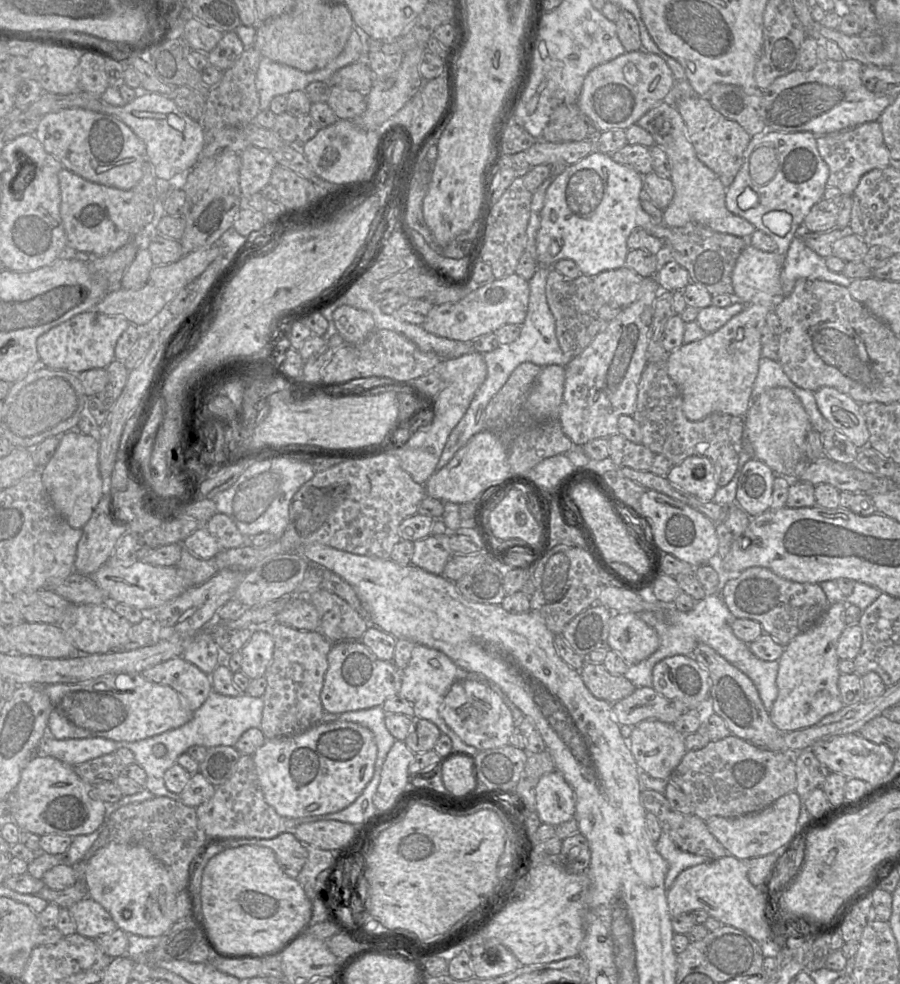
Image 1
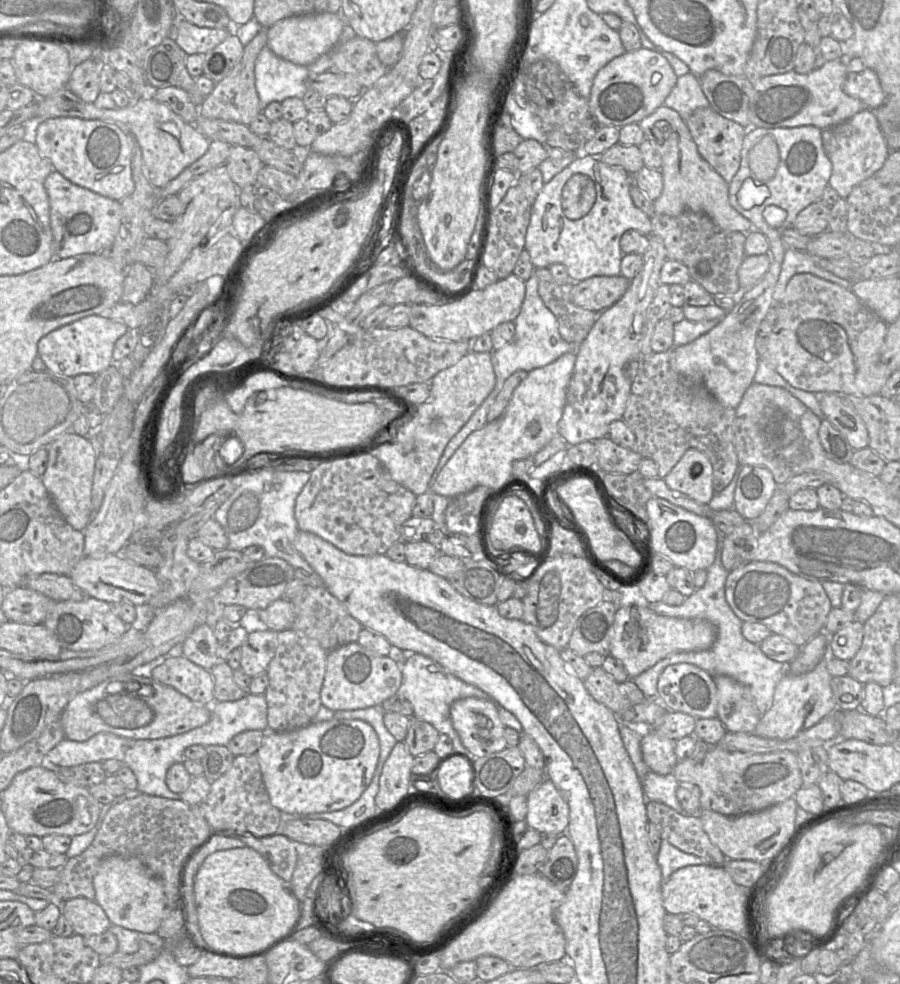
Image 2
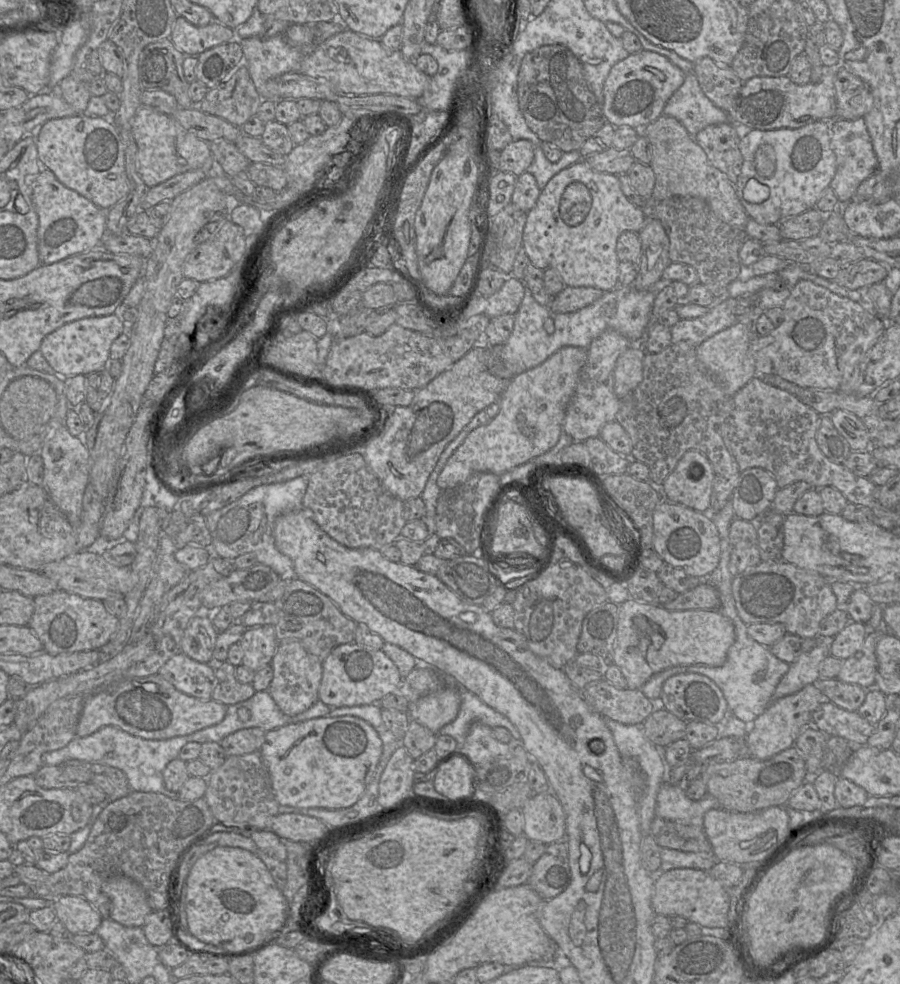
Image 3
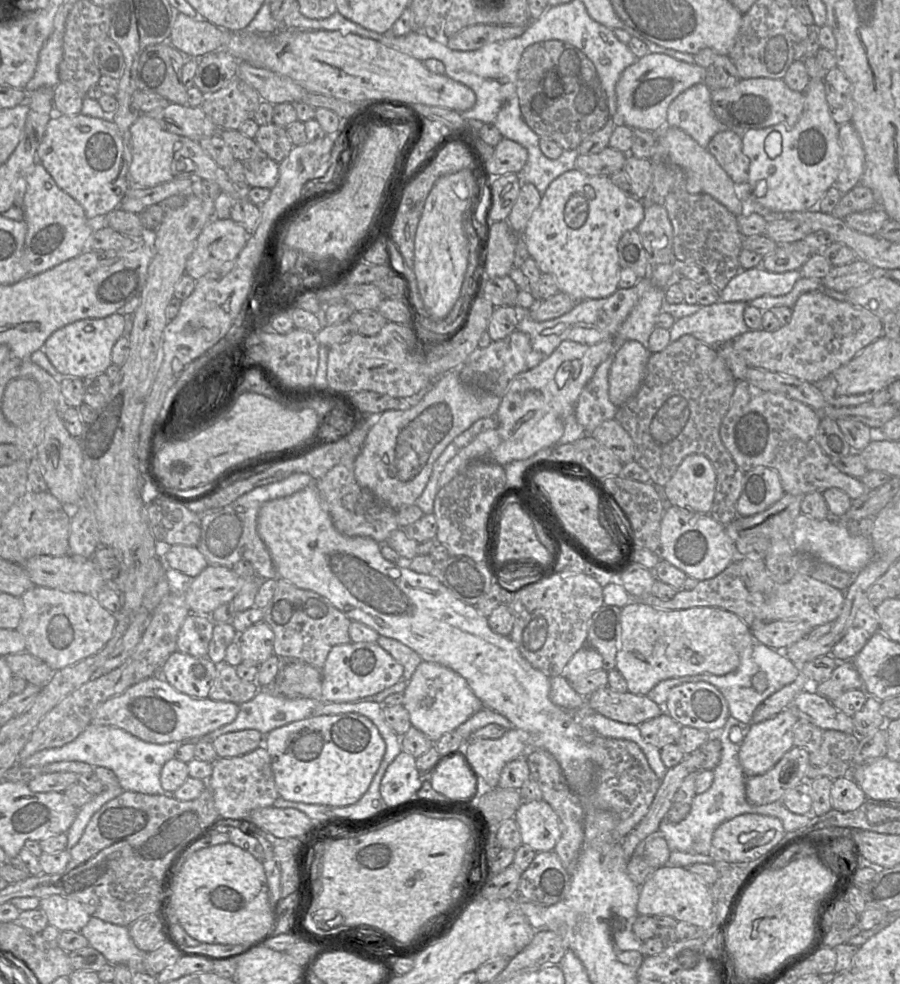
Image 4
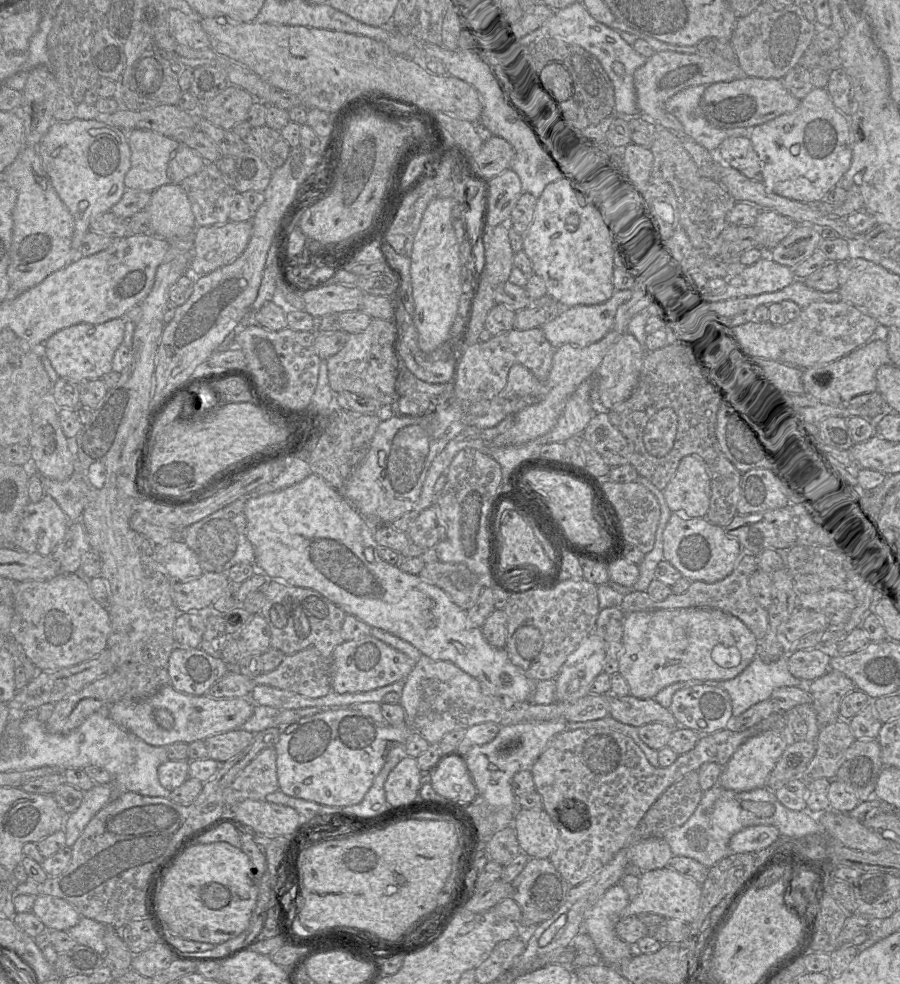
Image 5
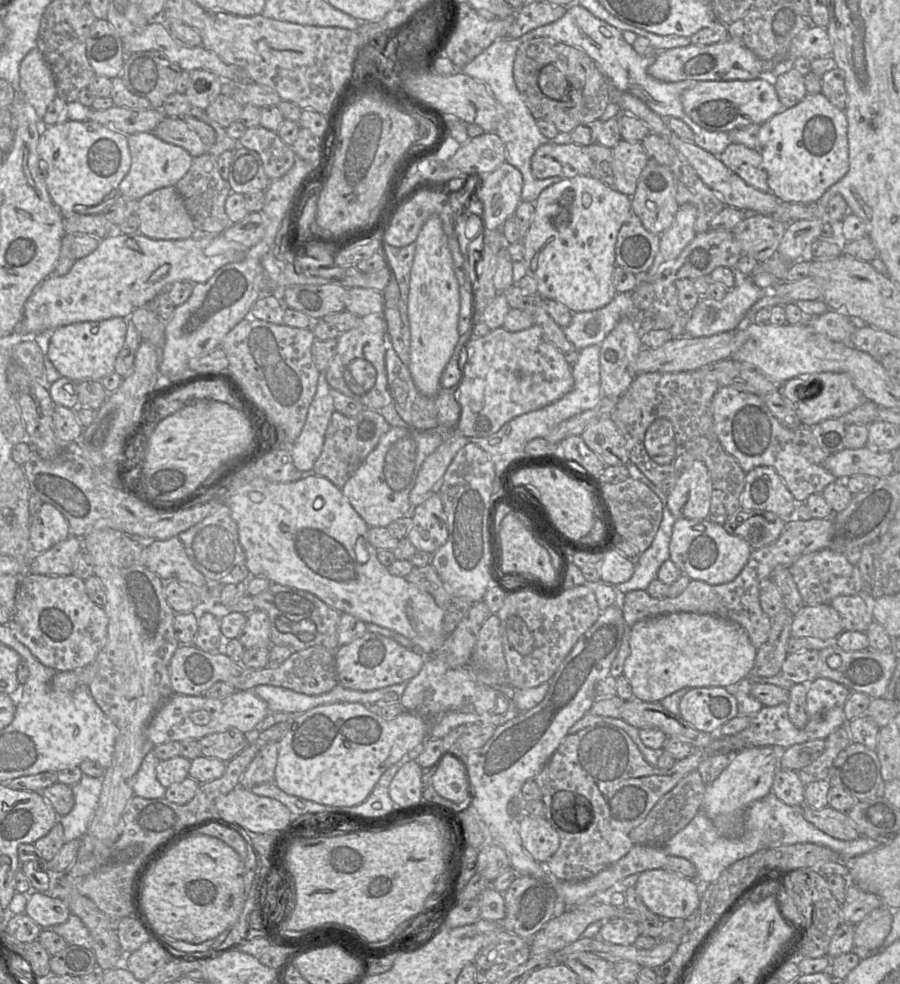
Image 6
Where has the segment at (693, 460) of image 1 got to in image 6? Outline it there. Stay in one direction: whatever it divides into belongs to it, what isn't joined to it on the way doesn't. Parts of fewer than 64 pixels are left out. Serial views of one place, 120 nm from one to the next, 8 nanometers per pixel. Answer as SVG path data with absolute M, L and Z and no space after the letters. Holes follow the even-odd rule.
M694 461L678 478L667 495L667 505L675 519L707 519L712 497L712 481L706 465Z

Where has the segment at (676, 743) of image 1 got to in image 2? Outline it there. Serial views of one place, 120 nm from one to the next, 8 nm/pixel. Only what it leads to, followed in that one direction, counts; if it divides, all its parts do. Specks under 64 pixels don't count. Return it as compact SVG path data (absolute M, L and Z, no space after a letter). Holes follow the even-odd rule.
M649 728L649 732L641 739L641 752L643 761L650 771L659 775L672 773L678 763L675 754L676 741Z

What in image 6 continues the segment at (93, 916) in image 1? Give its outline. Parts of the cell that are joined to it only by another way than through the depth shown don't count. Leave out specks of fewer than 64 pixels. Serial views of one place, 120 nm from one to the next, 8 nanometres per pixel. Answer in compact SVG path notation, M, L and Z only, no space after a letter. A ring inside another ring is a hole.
M33 890L27 895L25 914L42 929L64 923L68 919L70 910L61 899Z

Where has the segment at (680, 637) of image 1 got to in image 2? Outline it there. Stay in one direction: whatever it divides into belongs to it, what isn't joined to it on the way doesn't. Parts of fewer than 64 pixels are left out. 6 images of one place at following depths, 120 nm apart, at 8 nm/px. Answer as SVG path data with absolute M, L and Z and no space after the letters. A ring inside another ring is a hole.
M716 528L717 550L711 566L707 568L707 579L703 587L697 589L691 596L686 597L683 604L670 606L665 603L649 603L648 607L655 613L677 619L706 619L717 628L717 637L713 645L703 651L684 651L670 654L658 661L632 679L646 698L658 699L657 684L663 670L672 664L689 663L705 670L712 677L729 676L746 686L760 715L766 713L772 706L775 688L781 678L787 673L787 665L774 661L764 655L758 644L747 641L741 632L742 621L734 614L725 598L725 582L728 571L723 567L721 553L724 534Z

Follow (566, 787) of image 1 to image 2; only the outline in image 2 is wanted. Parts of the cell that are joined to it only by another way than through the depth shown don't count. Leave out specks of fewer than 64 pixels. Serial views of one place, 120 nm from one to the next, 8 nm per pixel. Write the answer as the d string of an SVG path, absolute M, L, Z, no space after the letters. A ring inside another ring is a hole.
M545 779L527 795L526 822L539 833L562 835L569 824L569 806L562 792Z

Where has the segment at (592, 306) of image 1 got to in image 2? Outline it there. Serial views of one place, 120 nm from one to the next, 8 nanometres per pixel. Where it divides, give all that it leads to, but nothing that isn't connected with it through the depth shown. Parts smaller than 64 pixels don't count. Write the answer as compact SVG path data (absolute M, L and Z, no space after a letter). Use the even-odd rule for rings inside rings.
M537 268L534 273L538 277L538 293L556 317L562 339L569 343L581 344L601 312L574 305L571 302L574 284L557 283L548 268Z

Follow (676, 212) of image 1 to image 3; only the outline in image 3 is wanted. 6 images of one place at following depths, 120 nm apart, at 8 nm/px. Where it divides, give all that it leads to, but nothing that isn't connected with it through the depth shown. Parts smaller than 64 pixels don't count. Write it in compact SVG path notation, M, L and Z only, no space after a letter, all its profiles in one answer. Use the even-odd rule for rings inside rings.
M662 114L645 126L641 133L649 139L653 147L653 159L650 165L656 178L652 194L654 199L664 200L673 196L698 197L709 204L720 220L745 229L750 217L737 196L735 184L725 173L710 163L705 151L680 121Z

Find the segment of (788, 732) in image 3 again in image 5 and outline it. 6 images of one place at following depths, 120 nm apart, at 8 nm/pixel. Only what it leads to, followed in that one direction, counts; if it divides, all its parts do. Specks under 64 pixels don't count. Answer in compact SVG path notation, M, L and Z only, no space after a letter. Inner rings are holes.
M765 731L747 739L741 744L722 768L718 784L737 792L765 787L776 762L788 746L781 732Z

